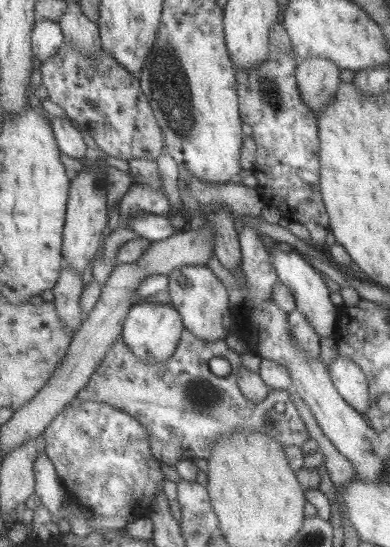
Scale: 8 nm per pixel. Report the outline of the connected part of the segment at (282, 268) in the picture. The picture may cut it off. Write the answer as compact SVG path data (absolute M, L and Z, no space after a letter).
M296 248L289 252L277 252L273 256L272 263L278 273L278 280L291 290L295 298L296 309L298 309L306 320L313 326L319 337L333 337L333 329L337 323L338 305L330 300L330 292L321 277L321 272L307 262L301 252Z

